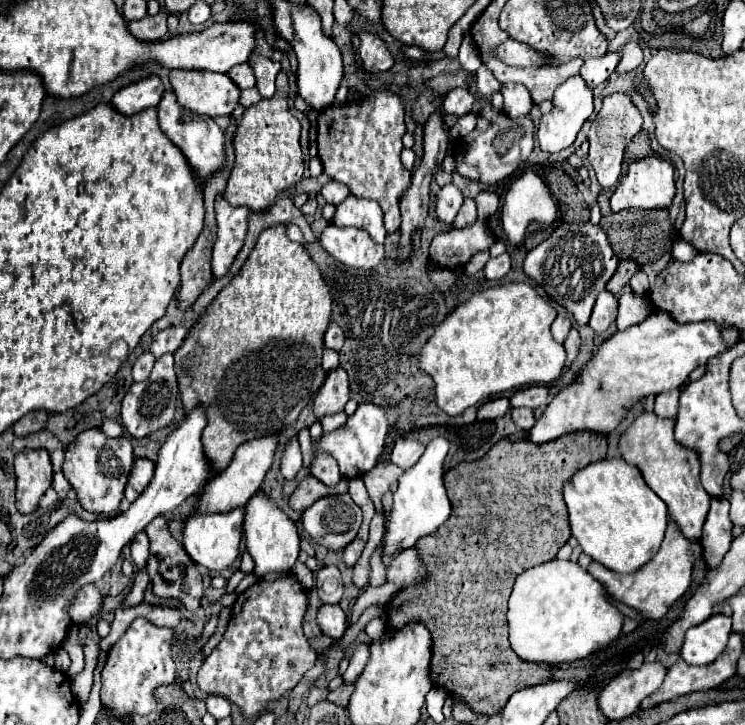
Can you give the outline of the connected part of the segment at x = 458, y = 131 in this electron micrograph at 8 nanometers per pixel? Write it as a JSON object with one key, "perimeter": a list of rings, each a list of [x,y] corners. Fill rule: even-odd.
{"perimeter":[[[469,113],[463,117],[459,117],[457,123],[451,128],[450,136],[453,139],[465,137],[476,126],[477,114]]]}

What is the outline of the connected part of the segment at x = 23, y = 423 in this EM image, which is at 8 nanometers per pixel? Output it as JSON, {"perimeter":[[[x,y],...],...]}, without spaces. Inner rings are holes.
{"perimeter":[[[32,411],[32,413],[24,415],[18,423],[14,423],[14,435],[24,437],[30,433],[38,433],[40,429],[44,429],[46,419],[48,419],[46,411]]]}

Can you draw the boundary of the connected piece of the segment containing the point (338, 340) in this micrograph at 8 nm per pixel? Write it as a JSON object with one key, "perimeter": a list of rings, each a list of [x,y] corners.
{"perimeter":[[[330,323],[328,329],[326,329],[326,333],[324,333],[324,347],[340,351],[342,345],[344,345],[344,333],[342,333],[342,329],[336,323]]]}

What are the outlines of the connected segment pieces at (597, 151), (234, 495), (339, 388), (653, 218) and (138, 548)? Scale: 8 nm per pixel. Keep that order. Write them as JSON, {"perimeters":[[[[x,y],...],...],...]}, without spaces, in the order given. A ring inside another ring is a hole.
{"perimeters":[[[[612,93],[604,97],[602,109],[598,111],[588,131],[588,141],[590,141],[588,165],[596,171],[596,179],[604,189],[614,187],[618,183],[622,173],[624,149],[640,129],[642,129],[642,115],[638,107],[632,103],[632,97],[628,93]]],[[[266,435],[262,439],[254,439],[250,443],[244,443],[242,447],[238,447],[232,463],[220,471],[202,491],[200,491],[200,501],[198,501],[198,507],[202,511],[230,511],[234,507],[244,507],[244,503],[260,489],[266,473],[270,471],[272,463],[274,463],[274,453],[276,453],[276,447],[278,447],[278,441],[280,441],[280,435]]],[[[342,367],[332,369],[326,375],[326,383],[322,385],[316,401],[314,401],[314,413],[316,417],[332,415],[344,409],[344,405],[350,399],[350,387],[348,387],[348,375]]],[[[626,209],[600,219],[600,227],[606,231],[608,241],[618,259],[632,259],[638,265],[658,261],[672,247],[672,231],[668,209]]],[[[140,533],[136,539],[130,541],[130,551],[132,551],[132,559],[136,567],[142,567],[148,559],[148,535]]]]}

